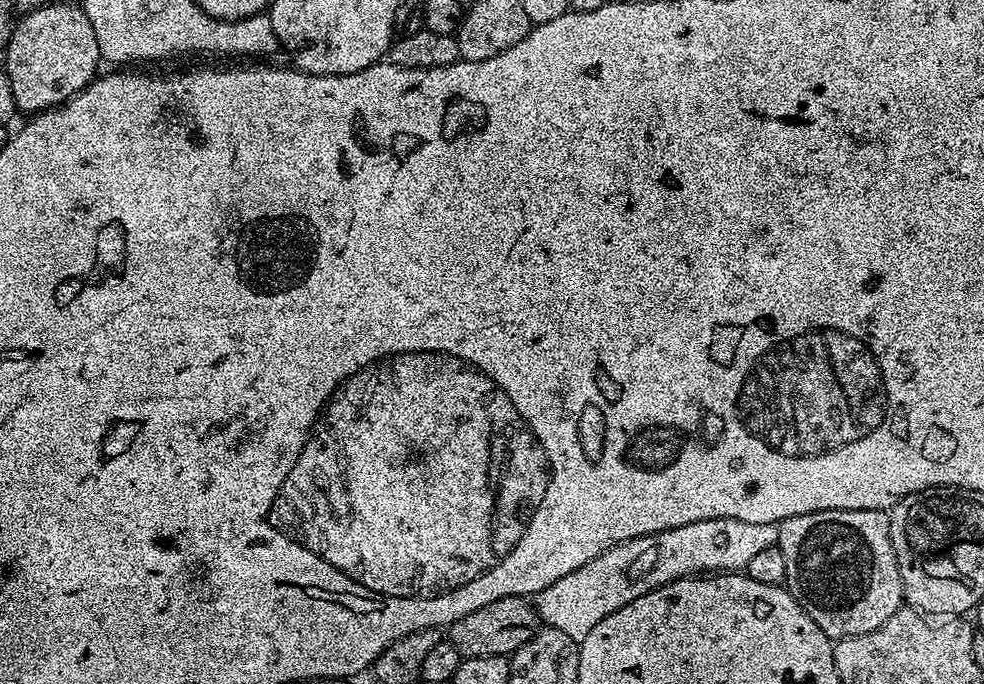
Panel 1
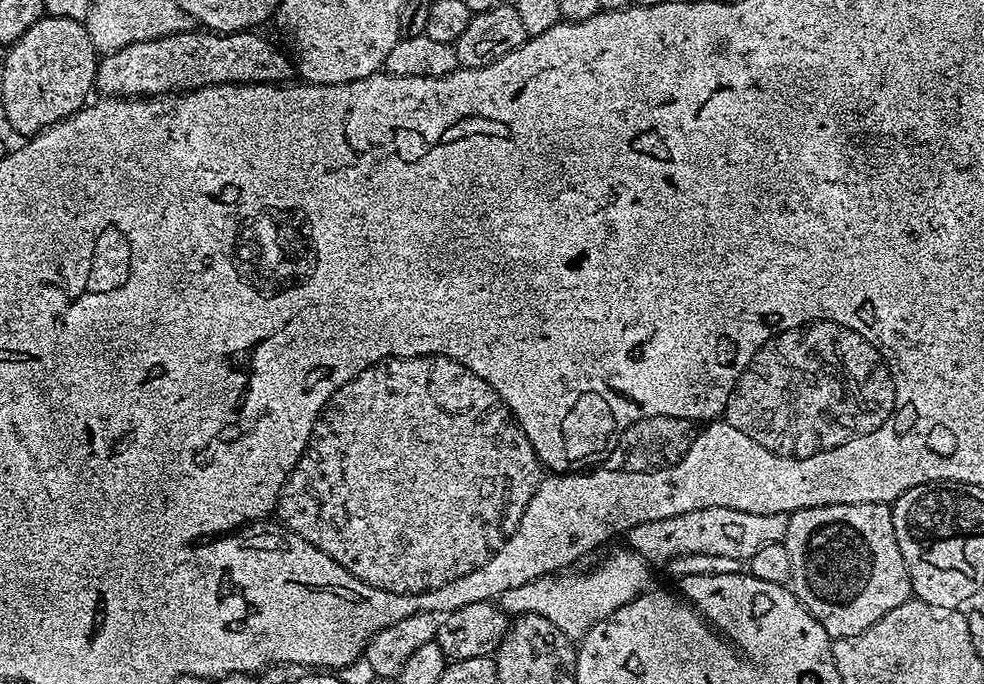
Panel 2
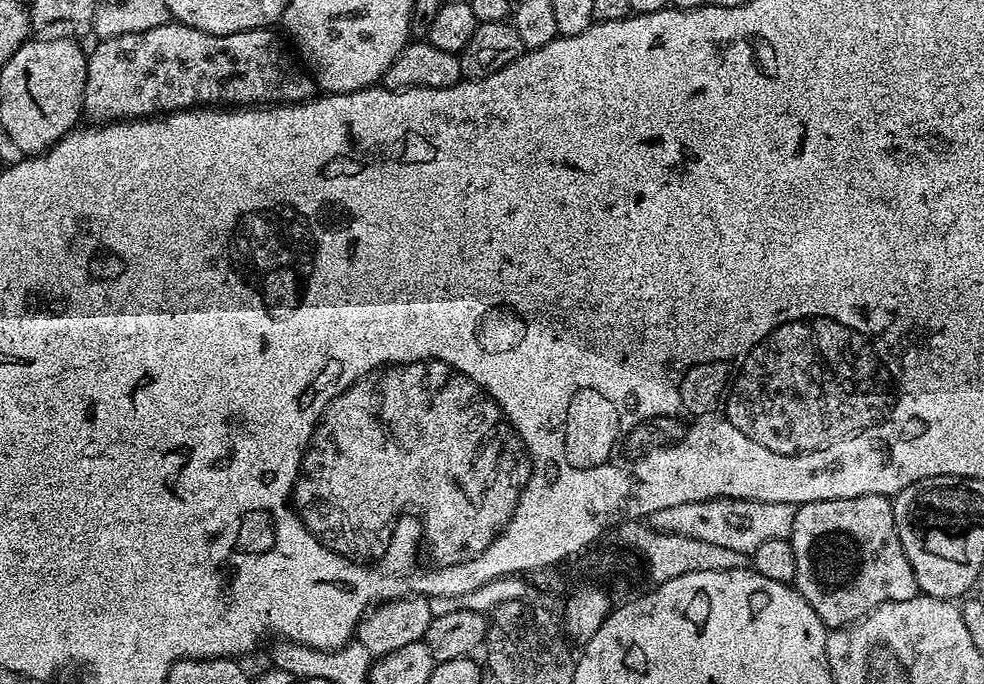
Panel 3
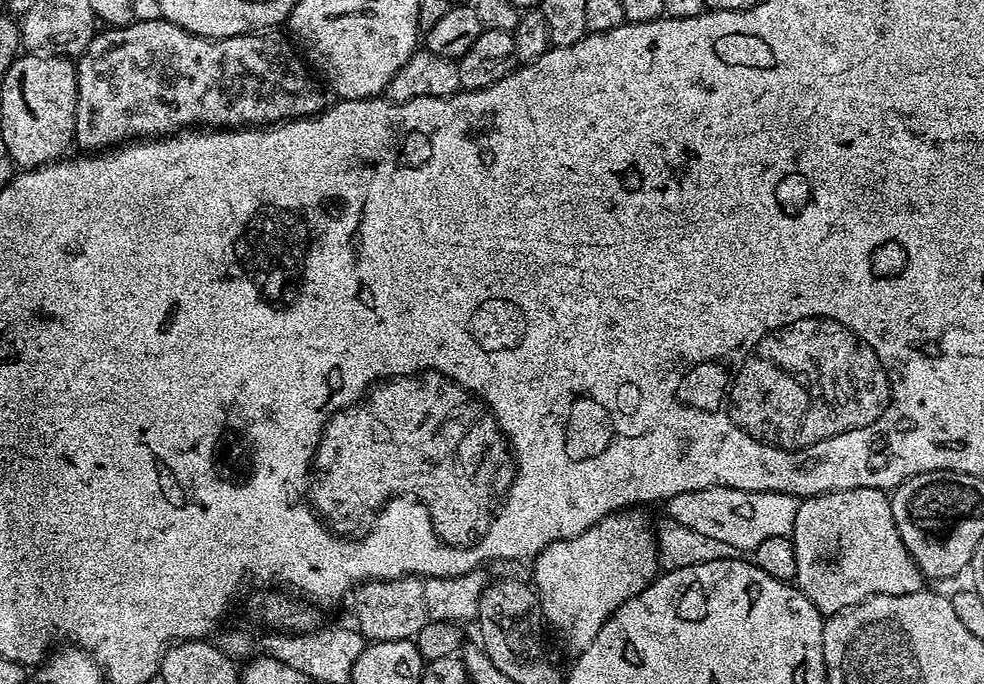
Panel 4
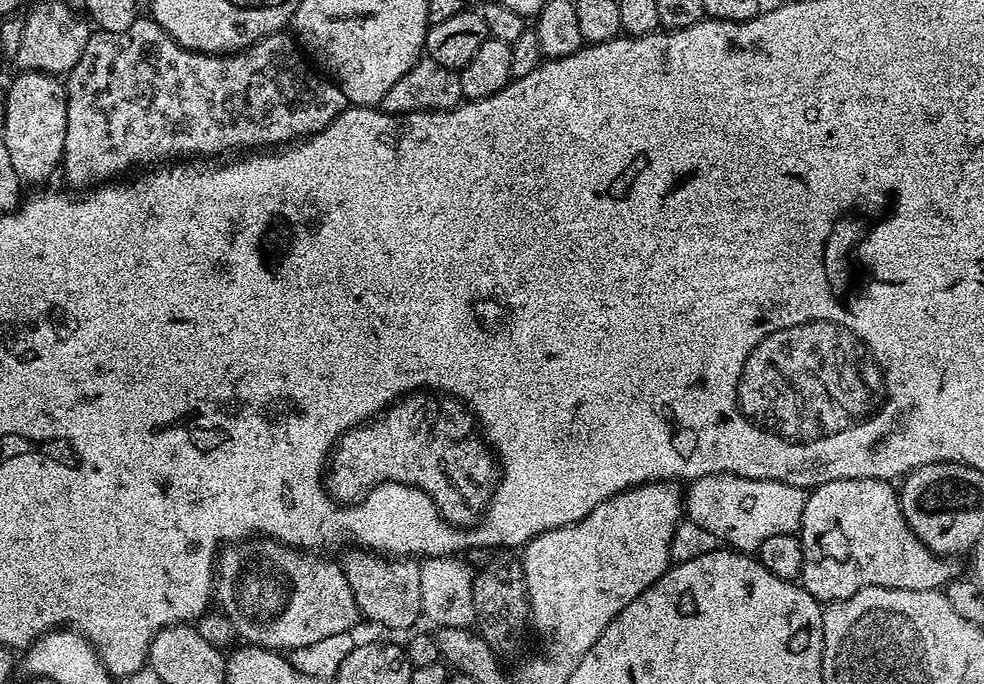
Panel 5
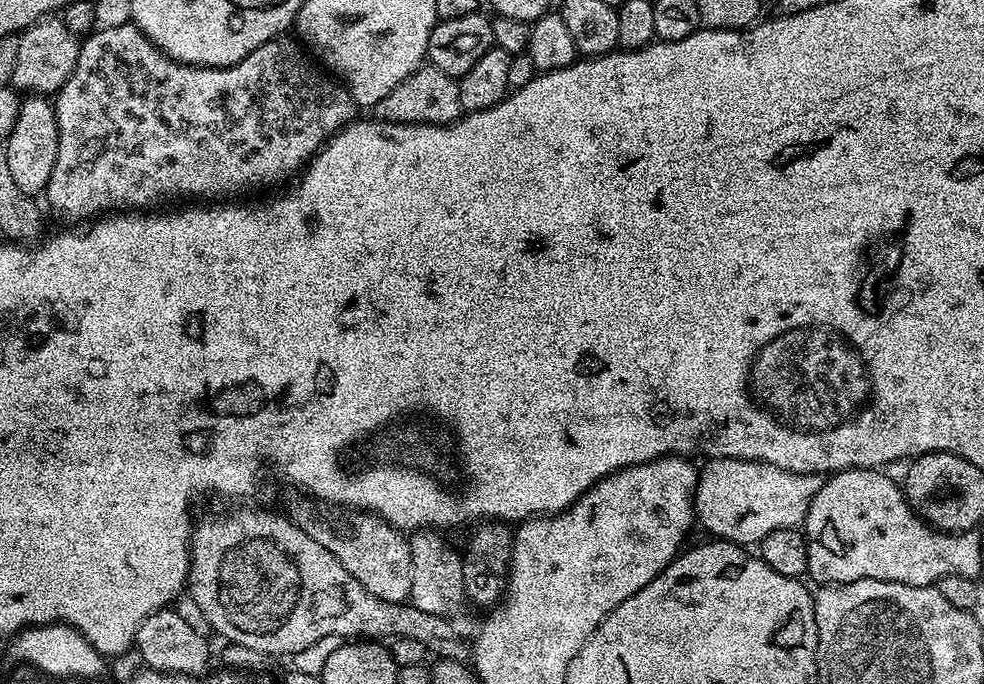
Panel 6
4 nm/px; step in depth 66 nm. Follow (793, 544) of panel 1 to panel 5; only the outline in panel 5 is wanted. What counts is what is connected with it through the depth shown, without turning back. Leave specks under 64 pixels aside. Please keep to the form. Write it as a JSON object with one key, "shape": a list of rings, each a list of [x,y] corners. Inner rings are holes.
{"shape":[[[846,478],[820,484],[807,493],[798,533],[802,546],[802,570],[798,580],[814,599],[845,600],[866,586],[935,592],[961,575],[959,566],[952,564],[956,562],[937,556],[912,533],[900,509],[897,489],[892,487],[886,480]]]}

